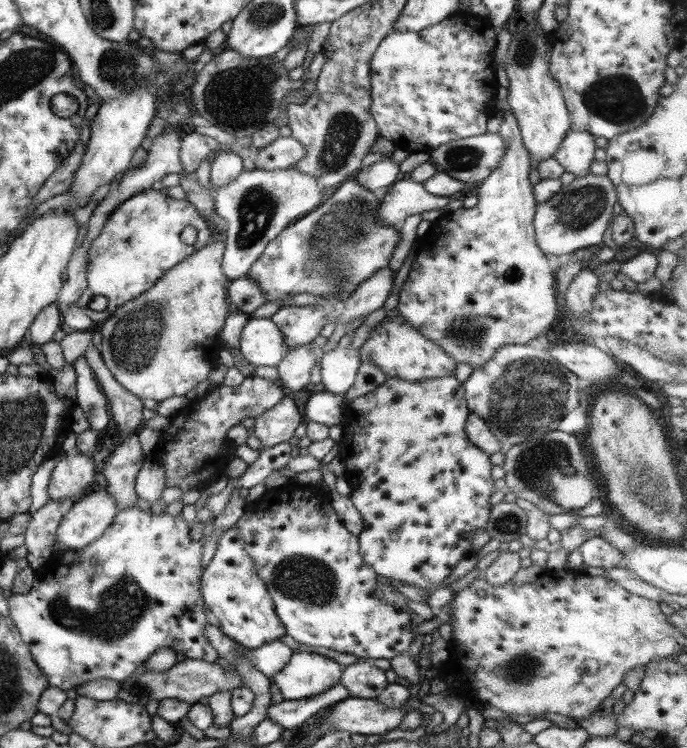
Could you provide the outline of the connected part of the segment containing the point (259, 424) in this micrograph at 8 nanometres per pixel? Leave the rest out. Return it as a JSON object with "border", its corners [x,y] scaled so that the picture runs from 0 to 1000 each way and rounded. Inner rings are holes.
{"border":[[[421,528],[409,531],[392,548],[368,557],[368,583],[380,592],[374,603],[418,591],[437,566],[432,544]]]}

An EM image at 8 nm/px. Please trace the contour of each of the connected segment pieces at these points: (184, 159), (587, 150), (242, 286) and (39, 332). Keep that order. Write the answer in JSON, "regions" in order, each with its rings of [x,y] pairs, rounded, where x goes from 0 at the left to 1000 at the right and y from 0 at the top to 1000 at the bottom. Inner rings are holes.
{"regions":[[[[272,174],[263,187],[261,215],[266,230],[282,231],[287,222],[298,213],[307,211],[319,193],[310,184],[290,180],[282,174]]],[[[828,171],[820,180],[814,198],[808,201],[805,213],[817,221],[821,230],[846,237],[856,231],[866,199],[865,183],[856,176]]],[[[360,369],[338,374],[329,386],[336,404],[335,413],[345,413],[362,421],[386,405],[386,393]]],[[[80,408],[60,413],[41,436],[38,449],[45,461],[58,463],[84,451],[92,443],[87,414]]]]}

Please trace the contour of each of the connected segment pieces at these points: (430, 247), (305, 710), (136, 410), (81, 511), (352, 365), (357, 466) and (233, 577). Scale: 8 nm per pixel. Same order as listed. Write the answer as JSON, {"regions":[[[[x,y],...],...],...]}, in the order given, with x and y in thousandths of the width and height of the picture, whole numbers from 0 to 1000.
{"regions":[[[[729,150],[729,154],[731,162],[723,179],[729,182],[729,187],[735,193],[735,207],[732,207],[729,215],[723,218],[723,223],[715,229],[712,235],[697,245],[693,261],[694,273],[689,278],[671,277],[661,283],[645,283],[638,294],[633,294],[626,302],[622,311],[604,321],[607,334],[597,354],[594,370],[587,377],[587,382],[579,393],[581,402],[576,410],[581,416],[579,420],[590,426],[590,430],[594,430],[601,439],[606,439],[610,447],[614,447],[619,452],[629,455],[636,463],[640,463],[642,468],[649,471],[662,484],[678,484],[687,493],[710,483],[712,477],[718,476],[718,472],[726,464],[734,464],[739,460],[777,460],[776,455],[783,447],[793,447],[796,444],[801,430],[808,425],[811,412],[811,405],[808,404],[811,392],[806,364],[802,362],[796,352],[798,346],[795,341],[779,326],[776,286],[779,286],[779,273],[787,273],[787,269],[796,267],[805,259],[811,259],[814,253],[817,253],[817,243],[811,238],[808,241],[796,238],[796,241],[786,241],[776,250],[773,249],[773,243],[769,239],[773,227],[770,207],[761,197],[757,174],[754,172],[750,156],[745,154],[745,150]]],[[[491,913],[467,929],[461,928],[444,936],[412,936],[408,941],[394,941],[387,957],[408,968],[416,977],[441,968],[443,963],[461,951],[482,945],[507,932],[508,925]]],[[[131,457],[121,469],[121,479],[125,479],[140,512],[144,516],[146,527],[159,537],[160,557],[172,571],[173,591],[185,584],[198,580],[208,560],[205,559],[205,533],[189,524],[185,524],[157,496],[151,488],[140,457]]],[[[130,655],[89,691],[82,721],[98,735],[111,737],[135,726],[170,687],[164,664],[151,655]]],[[[488,464],[467,472],[464,481],[466,511],[472,521],[486,528],[499,528],[515,509],[521,480],[521,465]]],[[[643,503],[642,505],[623,505],[610,511],[592,511],[579,505],[563,505],[562,509],[528,529],[517,535],[507,535],[502,543],[501,556],[498,559],[498,571],[501,572],[498,588],[493,594],[493,606],[498,608],[501,620],[499,636],[502,636],[509,650],[509,659],[505,662],[511,674],[521,682],[527,693],[527,707],[521,714],[521,738],[528,751],[552,770],[559,770],[566,775],[581,775],[592,783],[607,783],[610,789],[624,789],[629,791],[649,770],[654,770],[656,761],[680,741],[684,741],[683,727],[689,711],[694,706],[705,707],[709,691],[712,690],[710,666],[718,658],[718,644],[721,642],[712,638],[715,619],[712,608],[700,604],[690,594],[683,591],[677,582],[675,563],[683,547],[678,544],[675,533],[675,519],[661,503]]],[[[332,706],[317,719],[314,737],[310,739],[304,754],[300,754],[291,770],[291,790],[297,810],[313,824],[319,832],[319,842],[330,850],[339,860],[348,860],[358,869],[377,866],[389,858],[400,858],[409,850],[415,849],[415,841],[409,830],[397,816],[394,801],[387,793],[386,782],[374,773],[370,766],[365,747],[355,739],[351,718],[346,715],[344,706]]]]}

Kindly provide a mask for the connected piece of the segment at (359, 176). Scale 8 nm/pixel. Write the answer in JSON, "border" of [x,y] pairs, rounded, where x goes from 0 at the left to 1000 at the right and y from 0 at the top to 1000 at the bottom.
{"border":[[[560,210],[540,222],[528,223],[511,239],[517,241],[525,253],[546,258],[569,250],[578,241],[578,233],[581,233],[581,219],[575,219],[569,211]]]}

